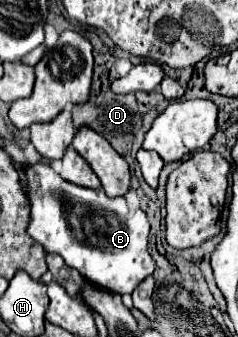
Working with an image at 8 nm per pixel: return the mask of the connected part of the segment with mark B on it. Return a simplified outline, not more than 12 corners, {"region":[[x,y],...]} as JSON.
{"region":[[24,167],[28,233],[86,281],[132,293],[154,261],[124,197]]}

